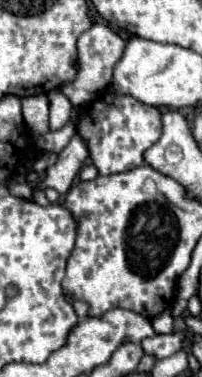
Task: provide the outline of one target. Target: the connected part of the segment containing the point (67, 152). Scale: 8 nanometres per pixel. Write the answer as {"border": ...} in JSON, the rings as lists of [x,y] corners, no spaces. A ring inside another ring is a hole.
{"border":[[[74,135],[72,141],[64,147],[64,151],[58,155],[56,165],[48,167],[46,177],[38,177],[36,171],[30,171],[26,175],[26,183],[32,187],[32,191],[44,191],[44,189],[56,189],[58,193],[66,193],[84,165],[84,159],[88,157],[88,149],[80,135]]]}

